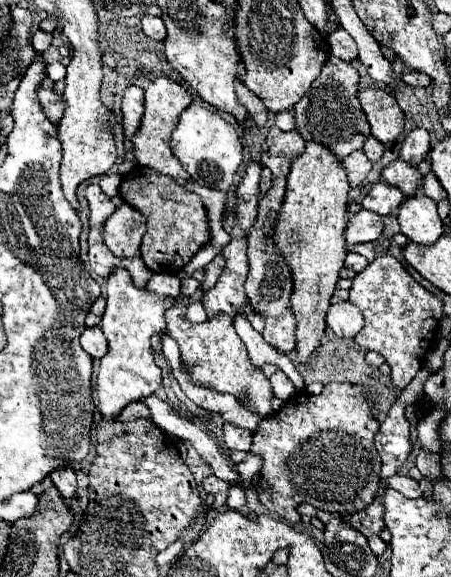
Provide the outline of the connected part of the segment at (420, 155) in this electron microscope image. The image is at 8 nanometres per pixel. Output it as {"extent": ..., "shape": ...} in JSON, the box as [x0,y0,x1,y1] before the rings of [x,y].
{"extent":[399,129,431,165],"shape":[[[413,129],[405,141],[401,143],[401,151],[399,151],[399,157],[411,165],[419,165],[421,161],[425,161],[429,157],[429,151],[431,151],[431,139],[429,139],[429,133],[425,129]]]}

